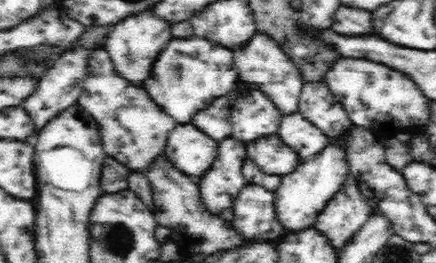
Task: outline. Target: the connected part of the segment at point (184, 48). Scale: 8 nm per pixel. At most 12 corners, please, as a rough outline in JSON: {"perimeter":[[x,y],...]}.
{"perimeter":[[195,35],[158,53],[143,88],[189,123],[239,80],[234,52]]}

